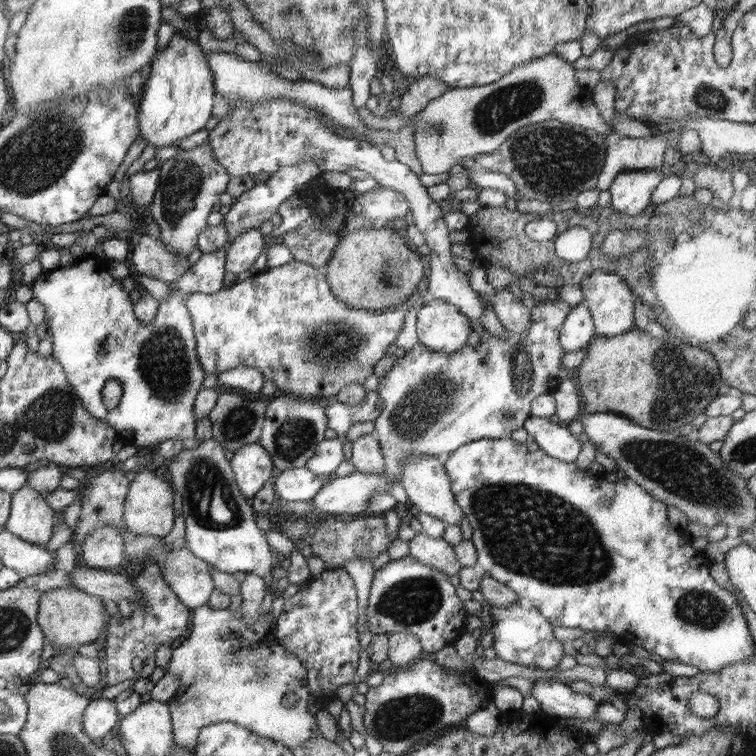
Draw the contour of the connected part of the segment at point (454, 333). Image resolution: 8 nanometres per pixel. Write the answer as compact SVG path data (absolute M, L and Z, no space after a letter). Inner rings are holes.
M433 298L418 309L416 326L420 344L448 354L466 347L472 331L470 318L459 307Z

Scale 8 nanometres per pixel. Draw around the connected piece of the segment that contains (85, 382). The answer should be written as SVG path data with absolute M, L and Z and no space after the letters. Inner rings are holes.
M226 247L212 253L203 253L198 262L196 262L195 265L192 265L190 270L188 270L183 277L180 277L176 282L170 283L171 290L173 291L161 300L157 315L150 324L142 323L135 312L132 312L132 302L130 302L130 298L128 298L129 292L126 292L126 290L122 288L123 279L114 278L114 276L108 272L109 261L106 259L100 259L93 255L78 259L78 262L74 265L67 267L61 265L57 269L43 272L40 276L38 276L38 278L36 278L36 282L32 284L31 291L33 298L36 298L38 302L41 302L45 308L45 319L43 322L47 326L47 332L52 337L53 353L51 356L63 365L63 369L67 373L68 382L71 383L71 386L74 388L76 395L79 396L80 401L83 402L83 405L87 407L87 409L91 411L96 418L103 419L104 421L107 421L108 426L115 427L115 429L120 433L122 442L128 445L133 444L138 449L151 449L154 451L157 448L156 446L158 446L161 442L173 439L177 440L177 438L179 438L179 441L182 441L184 449L194 449L202 443L199 442L199 437L196 435L198 417L196 417L195 414L194 402L198 397L200 390L204 389L204 387L202 387L202 383L205 379L206 371L203 369L202 363L198 358L198 353L196 351L197 341L195 338L194 320L191 318L191 313L187 309L184 297L185 294L192 294L194 292L216 294L219 290L222 290L222 284L224 284L224 273L226 271L226 255ZM111 380L117 380L123 389L119 405L114 408L109 408L103 402L104 386L106 386L107 382Z

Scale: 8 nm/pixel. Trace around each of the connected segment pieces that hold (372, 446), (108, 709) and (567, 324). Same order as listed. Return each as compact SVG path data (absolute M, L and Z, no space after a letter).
M365 434L352 443L352 464L355 470L364 474L381 473L384 457L376 436Z
M94 698L84 717L84 731L92 741L103 739L119 722L114 700Z
M585 300L580 301L568 313L562 328L562 345L566 352L586 349L596 337L593 316Z

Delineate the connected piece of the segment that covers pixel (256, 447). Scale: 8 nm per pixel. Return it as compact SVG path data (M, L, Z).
M259 442L244 445L234 451L232 466L236 473L236 482L244 495L254 496L260 492L272 476L275 463L271 453Z

